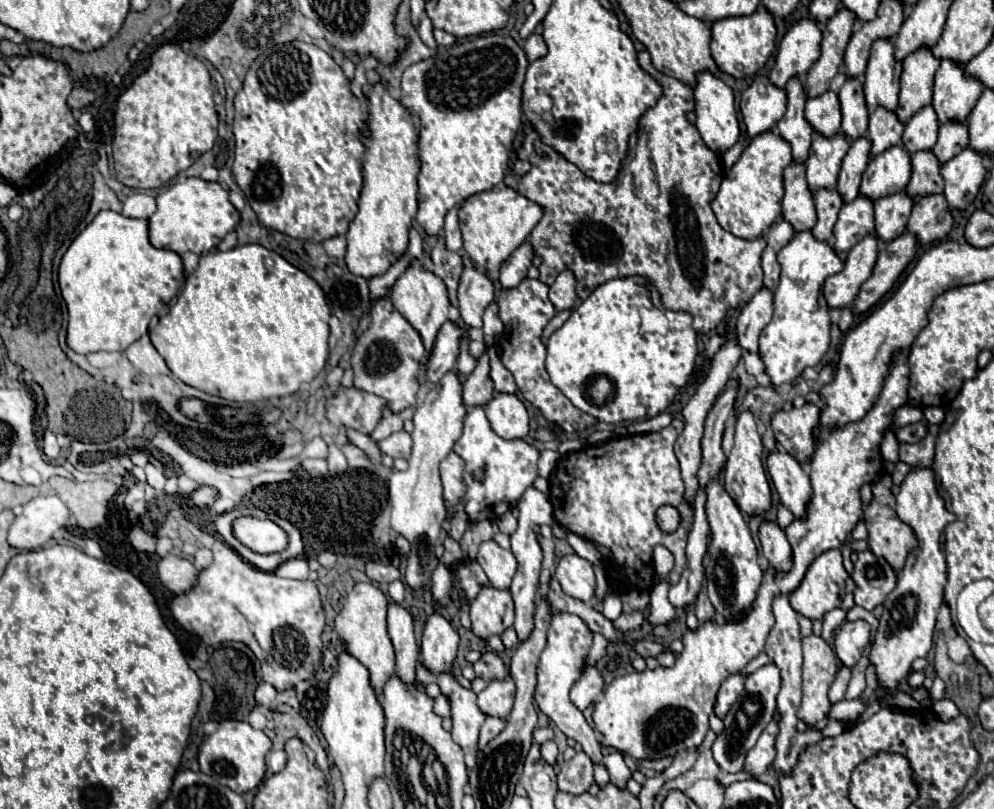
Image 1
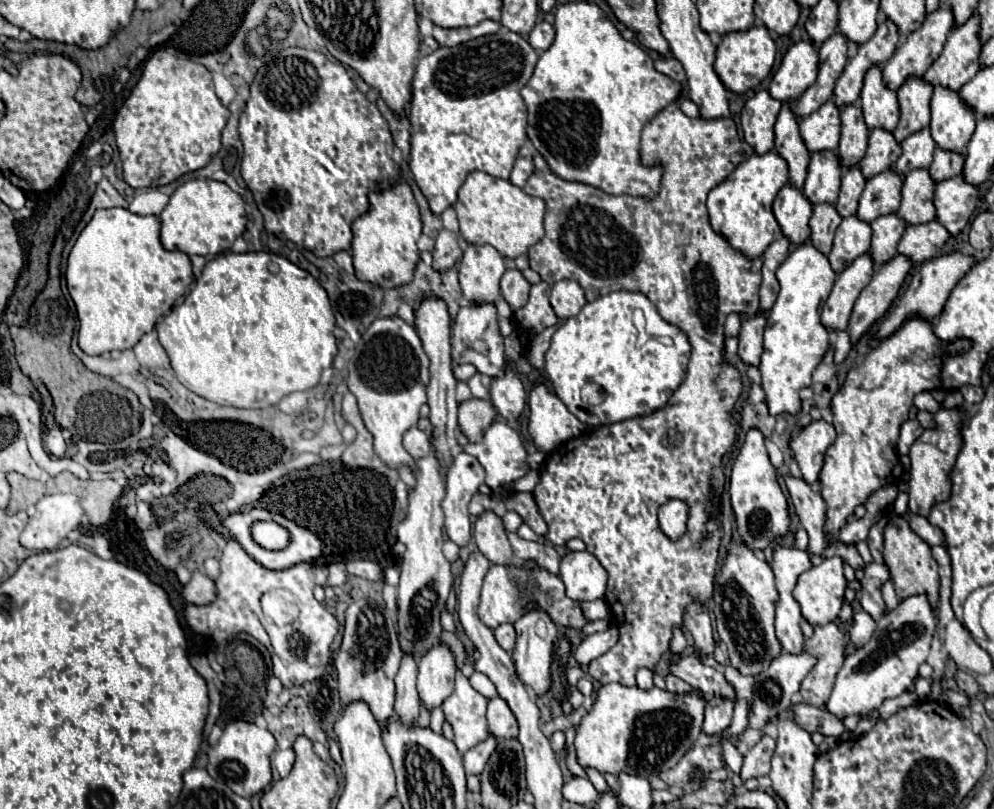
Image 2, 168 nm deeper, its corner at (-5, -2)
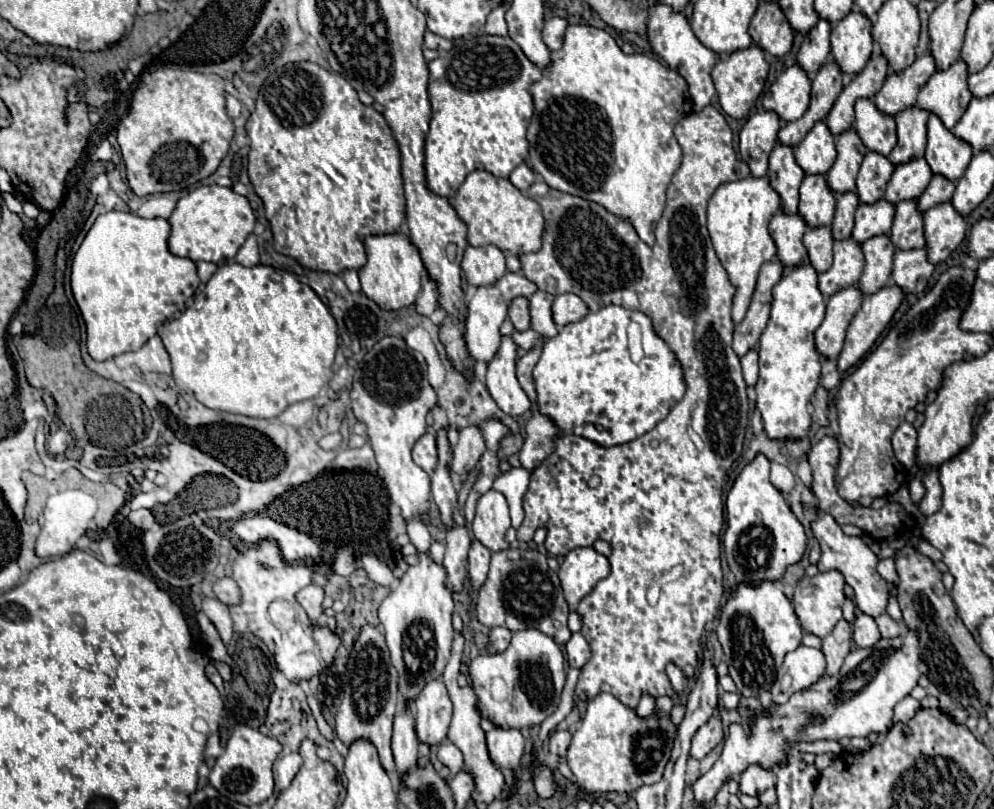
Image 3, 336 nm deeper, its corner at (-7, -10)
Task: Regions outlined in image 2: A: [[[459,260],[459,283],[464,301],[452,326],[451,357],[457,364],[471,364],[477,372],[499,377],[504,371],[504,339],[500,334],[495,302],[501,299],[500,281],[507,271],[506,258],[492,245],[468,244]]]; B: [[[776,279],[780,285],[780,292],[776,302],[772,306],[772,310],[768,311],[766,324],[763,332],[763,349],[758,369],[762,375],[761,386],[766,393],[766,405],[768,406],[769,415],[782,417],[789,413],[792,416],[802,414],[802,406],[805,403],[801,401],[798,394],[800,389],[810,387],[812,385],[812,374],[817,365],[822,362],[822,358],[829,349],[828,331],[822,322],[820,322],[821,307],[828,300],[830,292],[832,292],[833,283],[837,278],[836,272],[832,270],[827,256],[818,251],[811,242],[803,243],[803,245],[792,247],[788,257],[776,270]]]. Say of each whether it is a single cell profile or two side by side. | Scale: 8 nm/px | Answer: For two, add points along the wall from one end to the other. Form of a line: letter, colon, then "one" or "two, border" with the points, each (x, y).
A: two, border (494, 302), (480, 302), (466, 303)
B: one

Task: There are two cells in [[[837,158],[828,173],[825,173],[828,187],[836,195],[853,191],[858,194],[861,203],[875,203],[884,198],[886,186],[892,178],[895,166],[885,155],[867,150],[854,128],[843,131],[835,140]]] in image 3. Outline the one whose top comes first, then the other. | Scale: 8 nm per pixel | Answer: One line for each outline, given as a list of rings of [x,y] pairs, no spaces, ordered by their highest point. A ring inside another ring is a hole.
[[[854,128],[843,131],[835,140],[837,158],[828,173],[825,173],[828,187],[836,195],[856,191],[856,179],[867,147]]]
[[[867,150],[856,179],[856,191],[861,203],[875,203],[884,198],[886,186],[895,166],[885,155]]]

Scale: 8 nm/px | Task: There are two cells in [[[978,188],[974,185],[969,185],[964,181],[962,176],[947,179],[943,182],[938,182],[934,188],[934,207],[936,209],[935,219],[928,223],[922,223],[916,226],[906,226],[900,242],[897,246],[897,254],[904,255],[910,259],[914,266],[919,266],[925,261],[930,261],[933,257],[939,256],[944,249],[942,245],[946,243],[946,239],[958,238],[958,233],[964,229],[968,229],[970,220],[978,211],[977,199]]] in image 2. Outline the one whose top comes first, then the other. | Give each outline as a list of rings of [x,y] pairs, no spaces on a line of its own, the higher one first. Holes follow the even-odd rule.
[[[956,176],[956,178],[947,179],[943,182],[938,182],[934,188],[934,207],[936,209],[935,219],[937,223],[943,225],[945,230],[948,230],[948,234],[952,238],[958,238],[958,233],[964,229],[968,229],[970,220],[978,211],[977,199],[978,199],[978,188],[974,185],[969,185],[964,181],[962,176]]]
[[[936,219],[916,226],[906,226],[897,246],[897,254],[910,259],[914,266],[919,266],[933,257],[939,256],[944,249],[946,239],[952,239],[943,225]]]

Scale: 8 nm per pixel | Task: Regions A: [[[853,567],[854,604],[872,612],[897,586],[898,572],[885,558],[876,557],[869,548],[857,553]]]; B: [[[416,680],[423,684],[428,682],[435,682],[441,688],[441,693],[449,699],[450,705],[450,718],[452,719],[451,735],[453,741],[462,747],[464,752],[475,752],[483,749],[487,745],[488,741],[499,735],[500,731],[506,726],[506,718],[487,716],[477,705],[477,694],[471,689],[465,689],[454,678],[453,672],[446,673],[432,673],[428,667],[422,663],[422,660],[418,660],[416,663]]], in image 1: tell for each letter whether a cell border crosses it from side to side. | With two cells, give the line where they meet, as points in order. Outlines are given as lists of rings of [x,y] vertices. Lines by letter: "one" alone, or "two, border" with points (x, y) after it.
A: one
B: two, border (488, 716), (480, 727), (477, 749)

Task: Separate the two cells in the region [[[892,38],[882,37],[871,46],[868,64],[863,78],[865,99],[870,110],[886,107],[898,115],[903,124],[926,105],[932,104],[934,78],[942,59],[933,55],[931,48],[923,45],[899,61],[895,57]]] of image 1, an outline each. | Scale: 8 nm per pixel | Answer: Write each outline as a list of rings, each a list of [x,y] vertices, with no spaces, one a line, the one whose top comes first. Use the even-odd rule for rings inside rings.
[[[882,37],[871,46],[863,78],[865,99],[870,110],[881,106],[895,112],[899,103],[903,63],[895,57],[892,40]]]
[[[923,45],[903,59],[896,115],[903,124],[926,105],[932,104],[934,78],[942,59]]]

